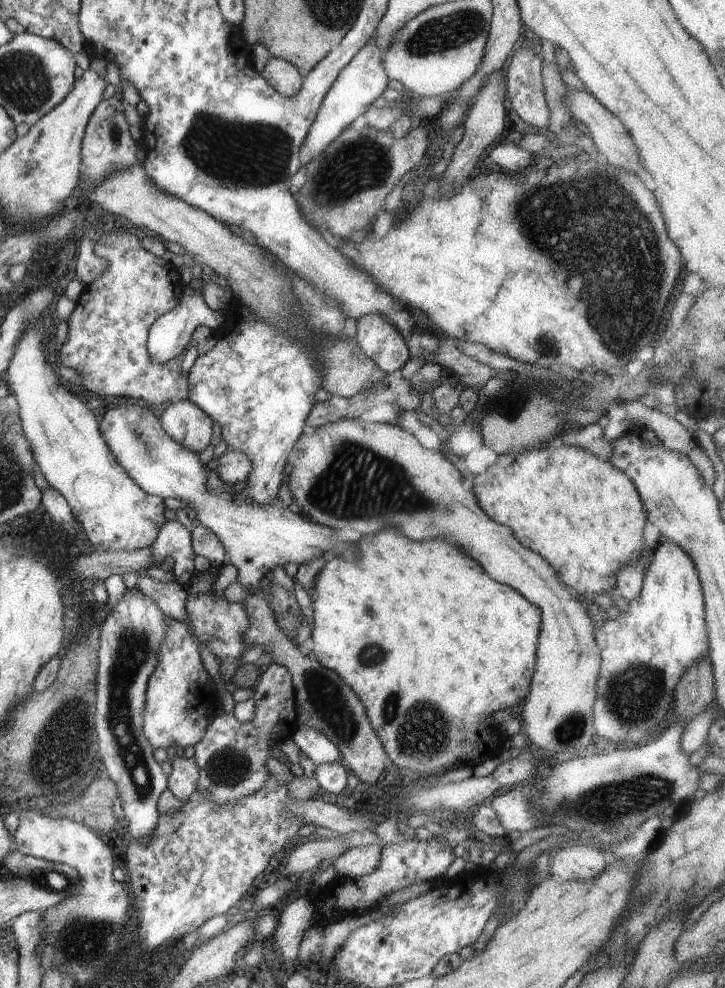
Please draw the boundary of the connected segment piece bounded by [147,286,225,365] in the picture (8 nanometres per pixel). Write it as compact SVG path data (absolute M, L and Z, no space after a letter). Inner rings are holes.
M187 286L183 295L179 298L176 308L163 314L158 320L152 323L147 339L147 351L152 362L163 365L165 362L182 357L191 344L191 336L198 326L208 326L212 331L220 328L225 319L222 310L210 309L201 294L188 291Z

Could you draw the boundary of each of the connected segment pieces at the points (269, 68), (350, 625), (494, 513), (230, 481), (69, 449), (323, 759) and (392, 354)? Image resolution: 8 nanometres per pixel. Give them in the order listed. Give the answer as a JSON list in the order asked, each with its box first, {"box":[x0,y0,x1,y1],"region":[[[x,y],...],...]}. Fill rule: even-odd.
[{"box":[261,57,303,97],"region":[[[272,57],[261,75],[276,92],[285,97],[293,97],[303,85],[303,76],[300,71],[281,58]]]},{"box":[309,528,541,777],"region":[[[385,528],[373,535],[361,537],[355,543],[359,552],[357,559],[347,561],[342,557],[329,557],[324,568],[318,573],[314,590],[310,594],[314,609],[314,626],[309,641],[312,657],[322,667],[336,672],[362,701],[366,716],[392,764],[396,764],[398,768],[432,774],[432,777],[438,777],[454,766],[469,765],[473,768],[475,764],[492,755],[493,744],[490,733],[497,737],[497,742],[501,740],[499,732],[493,732],[491,728],[494,712],[510,709],[528,696],[541,627],[540,607],[528,602],[511,586],[494,580],[473,558],[448,541],[434,539],[428,542],[412,542],[406,536],[398,534],[396,528]]]},{"box":[470,445,648,597],"region":[[[562,445],[558,450],[548,449],[544,451],[532,450],[518,456],[508,456],[508,454],[500,455],[495,464],[490,466],[486,472],[476,475],[472,479],[473,486],[470,488],[477,498],[482,510],[496,522],[509,526],[516,538],[525,547],[531,548],[541,557],[544,557],[551,567],[556,571],[560,580],[580,597],[591,597],[595,594],[608,593],[614,590],[617,581],[617,572],[630,563],[636,563],[641,554],[647,548],[646,539],[644,539],[644,526],[648,522],[647,512],[643,509],[643,504],[638,494],[637,488],[625,472],[618,470],[609,461],[602,462],[596,455],[588,452],[588,450],[577,446]]]},{"box":[216,449,253,486],"region":[[[228,449],[218,458],[216,474],[229,486],[247,482],[253,464],[243,450]]]},{"box":[2,318,167,551],"region":[[[42,318],[26,329],[14,347],[14,354],[2,376],[10,392],[19,404],[20,424],[33,452],[33,458],[44,474],[50,487],[55,488],[68,501],[73,515],[84,528],[93,550],[137,551],[148,549],[156,540],[160,527],[167,521],[164,517],[166,500],[158,495],[144,492],[128,473],[117,463],[108,445],[100,434],[99,421],[84,400],[78,400],[70,390],[58,381],[58,374],[46,362],[43,350],[44,330]]]},{"box":[292,723,340,765],"region":[[[300,723],[292,739],[315,765],[340,761],[338,747],[317,728]]]},{"box":[353,315,411,373],"region":[[[366,315],[356,323],[356,336],[353,337],[364,356],[371,358],[380,370],[391,373],[401,370],[411,358],[404,337],[380,315]]]}]

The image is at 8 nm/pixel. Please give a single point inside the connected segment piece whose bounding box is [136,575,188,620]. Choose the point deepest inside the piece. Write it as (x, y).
(170, 597)

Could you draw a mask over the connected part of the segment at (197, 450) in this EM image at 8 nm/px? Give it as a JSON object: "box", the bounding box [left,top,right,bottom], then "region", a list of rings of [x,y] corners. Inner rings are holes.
{"box":[159,399,213,456],"region":[[[188,399],[172,402],[159,421],[172,440],[198,456],[213,441],[212,418]]]}

